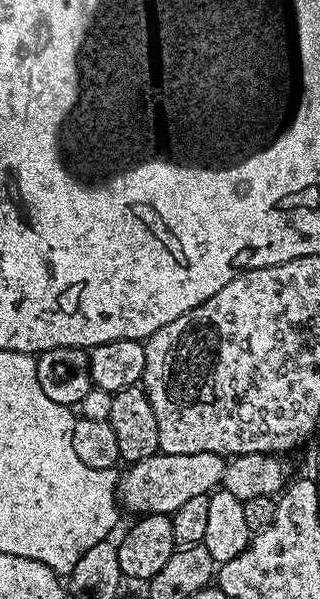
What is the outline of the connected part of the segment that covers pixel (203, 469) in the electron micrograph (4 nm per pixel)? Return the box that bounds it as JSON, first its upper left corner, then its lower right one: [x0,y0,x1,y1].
[117,452,225,515]

